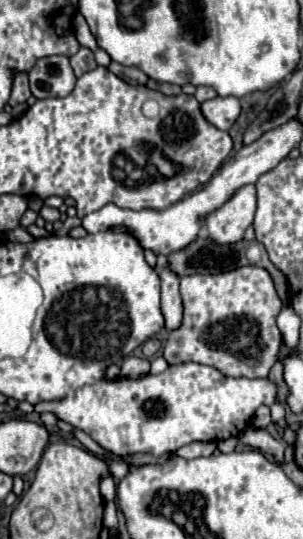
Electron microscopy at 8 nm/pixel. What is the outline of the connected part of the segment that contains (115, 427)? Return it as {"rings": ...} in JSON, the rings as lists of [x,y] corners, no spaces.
{"rings":[[[194,362],[168,366],[162,374],[146,374],[142,378],[116,378],[112,382],[100,380],[96,384],[84,386],[66,400],[39,402],[34,406],[35,412],[50,412],[60,420],[84,430],[94,442],[98,442],[104,450],[124,456],[124,454],[152,454],[162,456],[166,452],[174,452],[192,442],[218,442],[224,438],[238,438],[252,422],[254,412],[266,404],[272,406],[276,402],[276,384],[270,380],[248,380],[248,378],[230,378],[220,374],[212,366],[202,366]]]}

